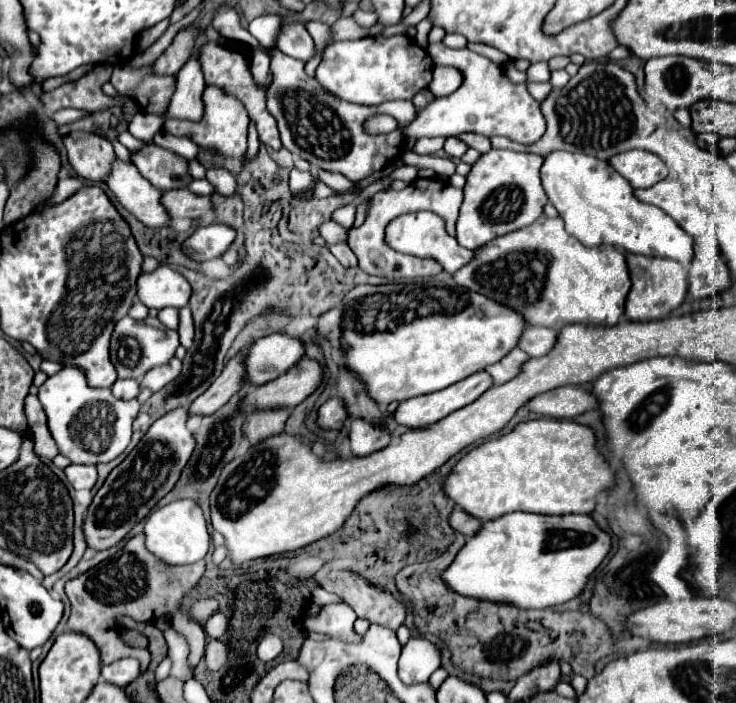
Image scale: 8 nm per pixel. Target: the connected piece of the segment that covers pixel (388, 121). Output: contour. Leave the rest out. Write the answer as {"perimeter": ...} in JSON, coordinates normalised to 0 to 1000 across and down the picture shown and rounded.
{"perimeter":[[[507,164],[496,172],[496,186],[504,189],[504,192],[512,192],[512,189],[529,189],[534,183],[539,183],[539,172],[529,164]]]}

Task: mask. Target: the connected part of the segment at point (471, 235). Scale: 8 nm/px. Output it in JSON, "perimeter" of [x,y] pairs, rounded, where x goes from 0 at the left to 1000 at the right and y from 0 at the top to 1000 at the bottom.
{"perimeter":[[[667,212],[654,220],[640,238],[632,260],[632,286],[621,312],[624,349],[648,354],[678,334],[689,334],[727,317],[746,289],[746,280],[735,263],[735,235],[738,223],[724,218]]]}

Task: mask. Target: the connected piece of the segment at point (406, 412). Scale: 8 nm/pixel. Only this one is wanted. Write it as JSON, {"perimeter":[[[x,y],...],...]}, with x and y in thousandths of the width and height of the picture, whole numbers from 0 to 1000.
{"perimeter":[[[659,528],[643,531],[632,536],[629,542],[621,542],[610,548],[607,553],[583,559],[583,562],[569,562],[561,565],[550,573],[542,573],[539,585],[534,587],[537,602],[550,605],[556,610],[572,610],[583,607],[610,587],[643,573],[654,559],[659,559],[670,542]]]}

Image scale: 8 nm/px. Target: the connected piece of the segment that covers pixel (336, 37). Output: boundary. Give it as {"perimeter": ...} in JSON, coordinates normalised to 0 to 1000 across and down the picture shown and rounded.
{"perimeter":[[[458,27],[452,36],[450,36],[450,61],[458,61],[458,58],[466,58],[466,55],[488,55],[488,53],[496,51],[512,51],[523,38],[518,33],[512,31],[504,40],[488,38],[480,27]]]}

